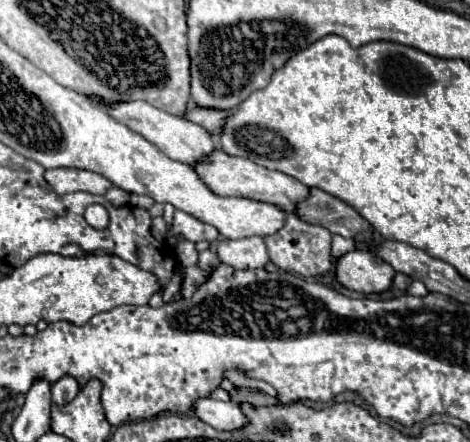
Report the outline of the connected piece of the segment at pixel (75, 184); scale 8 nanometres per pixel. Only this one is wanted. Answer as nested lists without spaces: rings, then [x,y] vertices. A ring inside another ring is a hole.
[[[47,169],[45,181],[57,195],[73,193],[73,191],[87,191],[93,195],[105,195],[109,187],[113,187],[105,177],[93,171],[83,169]]]

